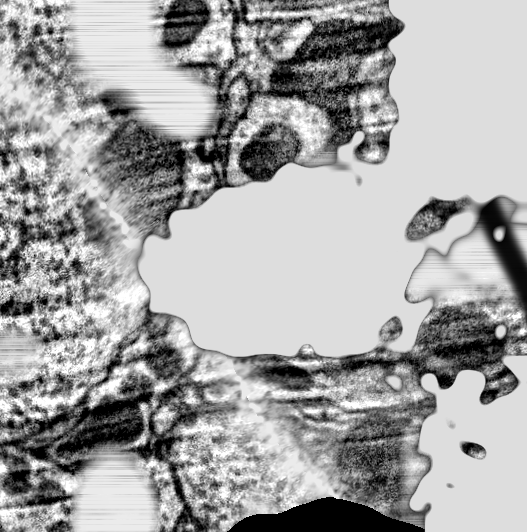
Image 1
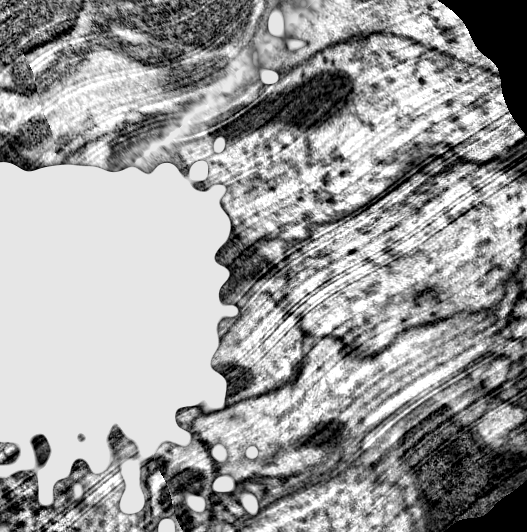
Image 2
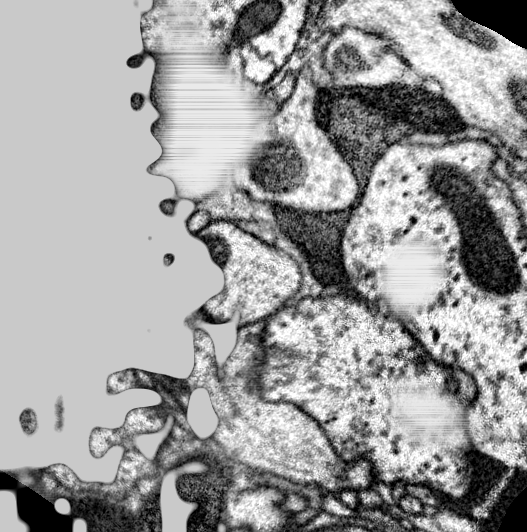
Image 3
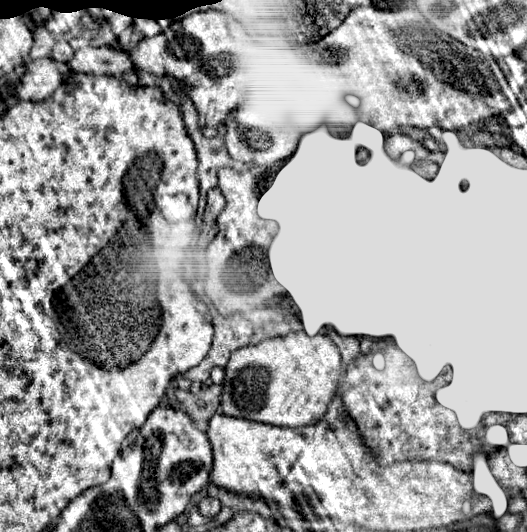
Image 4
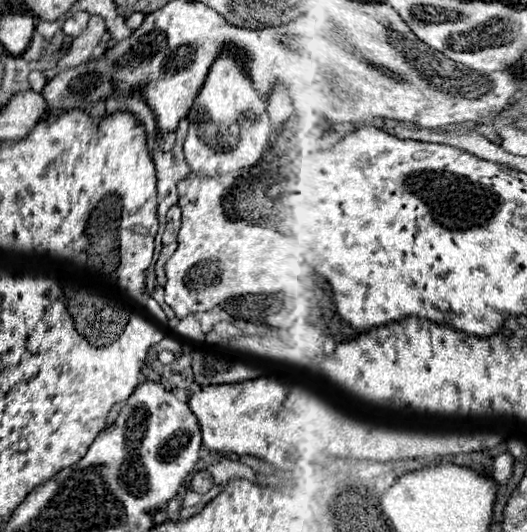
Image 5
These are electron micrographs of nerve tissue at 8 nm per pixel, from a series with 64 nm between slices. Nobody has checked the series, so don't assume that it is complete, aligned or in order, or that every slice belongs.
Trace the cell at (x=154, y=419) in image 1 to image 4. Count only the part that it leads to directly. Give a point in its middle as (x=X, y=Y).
(x=172, y=531)

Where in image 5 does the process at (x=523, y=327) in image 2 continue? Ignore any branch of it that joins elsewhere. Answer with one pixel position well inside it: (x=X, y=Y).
(x=504, y=465)

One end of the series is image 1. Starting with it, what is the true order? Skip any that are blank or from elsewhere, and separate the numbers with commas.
1, 2, 3, 4, 5

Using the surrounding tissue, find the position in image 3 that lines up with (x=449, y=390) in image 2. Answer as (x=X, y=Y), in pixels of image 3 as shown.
(x=251, y=471)

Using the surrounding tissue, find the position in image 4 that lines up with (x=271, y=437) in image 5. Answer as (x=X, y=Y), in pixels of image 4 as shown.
(x=288, y=480)

